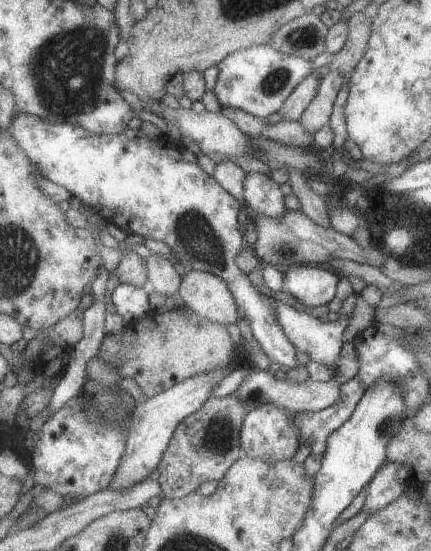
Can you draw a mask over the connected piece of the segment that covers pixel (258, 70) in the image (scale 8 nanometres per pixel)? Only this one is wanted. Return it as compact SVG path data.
M257 45L234 52L220 67L223 72L215 92L222 109L241 109L261 118L280 112L299 84L316 70L312 60L289 56L271 45Z

